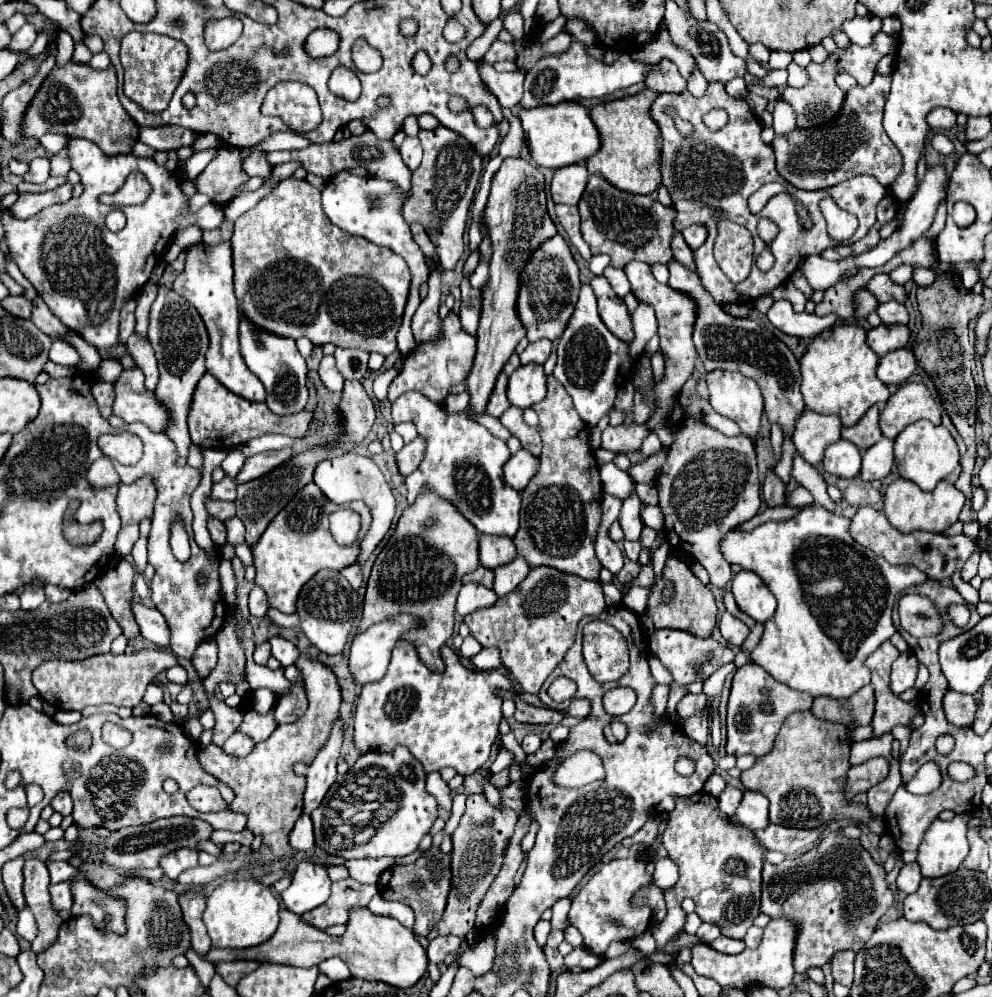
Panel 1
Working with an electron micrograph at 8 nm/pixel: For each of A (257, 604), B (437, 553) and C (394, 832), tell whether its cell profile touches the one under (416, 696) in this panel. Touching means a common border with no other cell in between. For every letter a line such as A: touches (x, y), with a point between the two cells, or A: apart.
A: apart
B: touches (422, 661)
C: touches (393, 750)

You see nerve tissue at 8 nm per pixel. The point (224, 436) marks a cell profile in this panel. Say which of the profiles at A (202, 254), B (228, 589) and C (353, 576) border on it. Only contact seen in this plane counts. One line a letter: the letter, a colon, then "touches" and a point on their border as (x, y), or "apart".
A: touches (232, 391)
B: apart
C: apart

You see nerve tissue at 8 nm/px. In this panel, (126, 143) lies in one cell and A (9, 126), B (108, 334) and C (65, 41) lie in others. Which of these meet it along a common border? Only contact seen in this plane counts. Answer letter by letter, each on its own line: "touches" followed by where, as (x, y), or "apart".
A: touches (30, 101)
B: touches (99, 147)
C: touches (63, 63)

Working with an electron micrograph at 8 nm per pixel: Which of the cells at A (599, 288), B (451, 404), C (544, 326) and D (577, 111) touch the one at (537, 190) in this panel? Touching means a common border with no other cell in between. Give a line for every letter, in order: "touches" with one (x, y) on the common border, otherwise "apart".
A: apart
B: touches (469, 396)
C: touches (520, 284)
D: touches (537, 166)

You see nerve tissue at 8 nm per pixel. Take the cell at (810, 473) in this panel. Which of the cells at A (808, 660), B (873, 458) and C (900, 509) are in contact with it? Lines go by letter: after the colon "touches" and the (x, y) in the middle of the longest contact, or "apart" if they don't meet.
A: touches (825, 508)
B: apart
C: apart

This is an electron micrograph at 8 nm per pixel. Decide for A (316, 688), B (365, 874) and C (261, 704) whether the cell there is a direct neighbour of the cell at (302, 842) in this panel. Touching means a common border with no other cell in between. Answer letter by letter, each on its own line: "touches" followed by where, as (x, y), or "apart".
A: touches (291, 831)
B: apart
C: apart

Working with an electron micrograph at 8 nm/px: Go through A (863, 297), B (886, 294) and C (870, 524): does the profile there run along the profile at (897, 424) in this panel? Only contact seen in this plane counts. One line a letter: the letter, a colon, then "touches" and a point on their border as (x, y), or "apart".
A: apart
B: apart
C: apart

